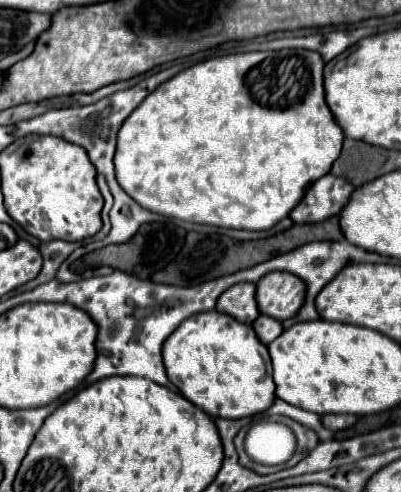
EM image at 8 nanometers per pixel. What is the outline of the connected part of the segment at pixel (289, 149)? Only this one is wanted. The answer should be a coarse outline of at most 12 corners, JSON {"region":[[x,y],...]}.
{"region":[[315,51],[215,57],[123,121],[165,217],[285,219],[343,131]]}

